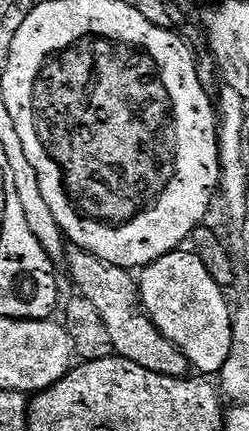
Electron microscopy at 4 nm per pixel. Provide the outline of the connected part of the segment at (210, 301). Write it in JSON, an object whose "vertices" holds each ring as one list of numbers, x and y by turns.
{"vertices":[[176,249,142,268,138,285,143,307,160,333,181,348,200,376,218,376,233,345,233,307,227,304,221,284,209,277,209,269,190,251]]}

